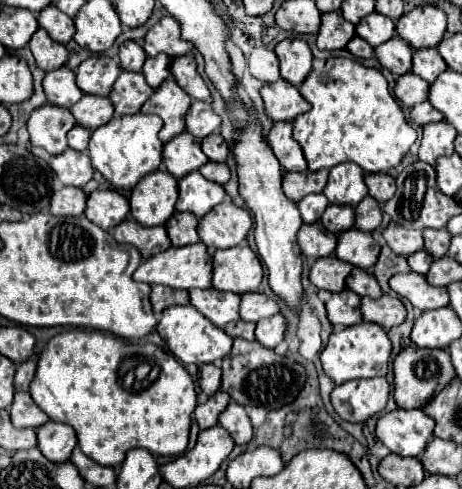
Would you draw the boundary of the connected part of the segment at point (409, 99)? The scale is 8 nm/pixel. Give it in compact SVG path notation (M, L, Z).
M405 73L395 83L395 97L407 107L427 101L427 93L429 93L429 83L417 77L415 73Z

